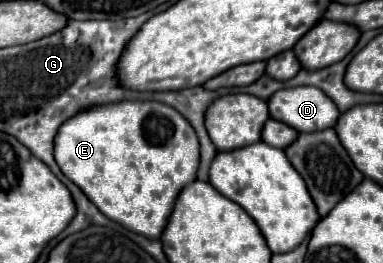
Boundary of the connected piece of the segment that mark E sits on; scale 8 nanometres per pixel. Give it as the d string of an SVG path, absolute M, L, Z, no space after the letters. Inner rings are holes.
M121 102L97 112L85 112L61 128L57 134L57 164L63 174L75 182L85 196L113 222L151 240L159 240L175 200L187 184L197 180L199 168L199 140L193 126L167 104L161 102Z

